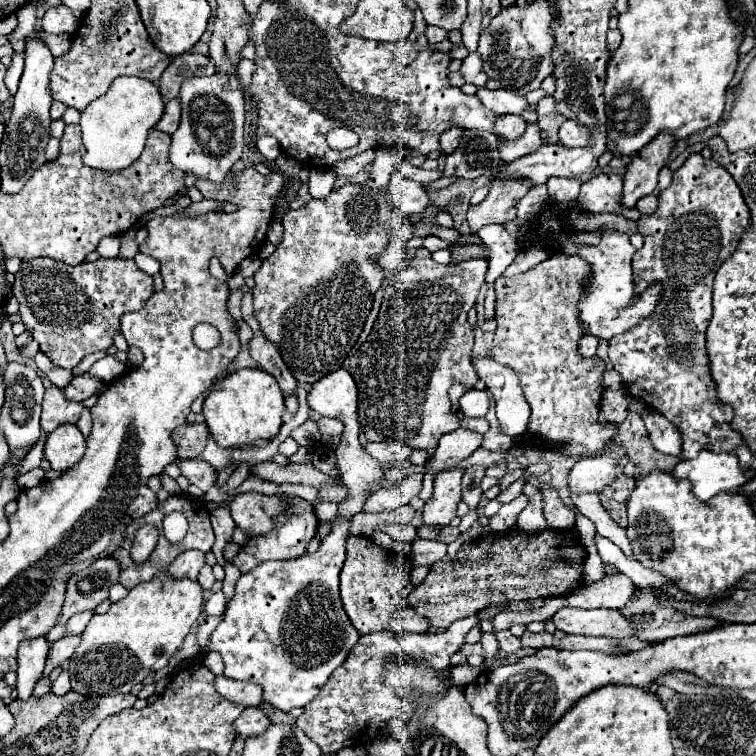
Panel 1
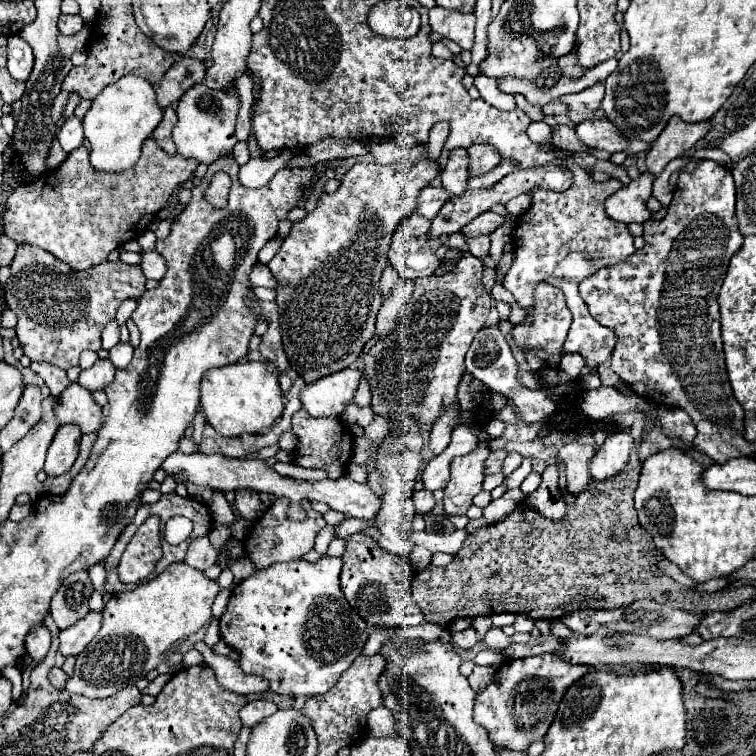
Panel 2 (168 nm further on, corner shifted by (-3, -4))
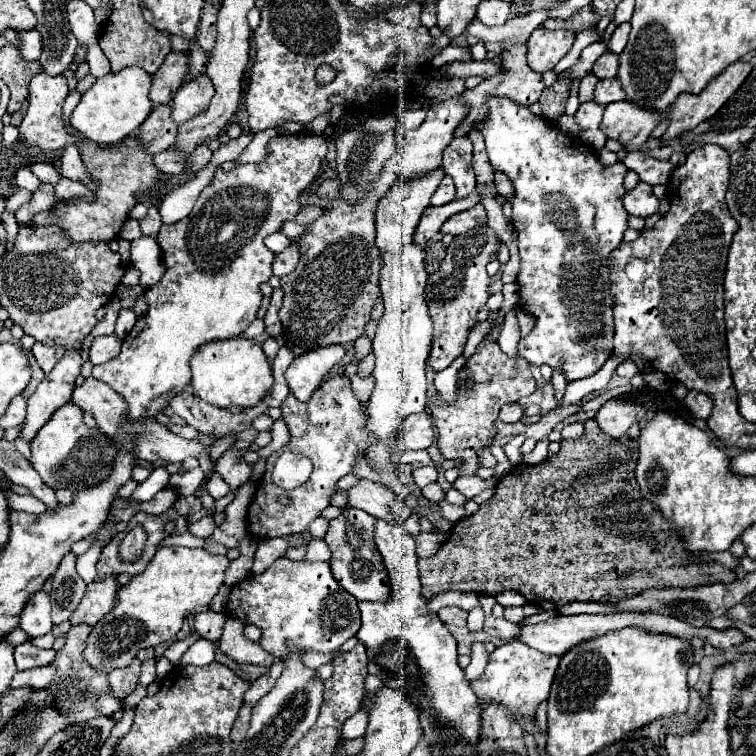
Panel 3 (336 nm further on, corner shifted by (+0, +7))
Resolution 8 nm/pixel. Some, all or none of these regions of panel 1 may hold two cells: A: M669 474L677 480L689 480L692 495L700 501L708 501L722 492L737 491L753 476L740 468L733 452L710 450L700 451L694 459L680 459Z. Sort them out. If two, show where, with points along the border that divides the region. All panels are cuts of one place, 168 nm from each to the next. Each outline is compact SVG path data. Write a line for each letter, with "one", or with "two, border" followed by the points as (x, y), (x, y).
A: one

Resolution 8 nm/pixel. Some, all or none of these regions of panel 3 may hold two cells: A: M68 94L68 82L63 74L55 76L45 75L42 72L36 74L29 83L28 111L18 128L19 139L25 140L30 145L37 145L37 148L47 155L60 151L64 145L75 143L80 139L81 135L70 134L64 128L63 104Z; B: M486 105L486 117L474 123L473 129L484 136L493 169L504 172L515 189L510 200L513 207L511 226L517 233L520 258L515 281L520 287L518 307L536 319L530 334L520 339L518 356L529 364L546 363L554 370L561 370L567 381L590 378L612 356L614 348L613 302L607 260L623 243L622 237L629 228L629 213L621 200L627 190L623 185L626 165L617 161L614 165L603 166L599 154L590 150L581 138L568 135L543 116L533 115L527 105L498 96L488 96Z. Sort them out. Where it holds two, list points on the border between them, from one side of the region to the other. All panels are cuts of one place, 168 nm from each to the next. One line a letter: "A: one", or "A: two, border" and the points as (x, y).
A: one
B: one

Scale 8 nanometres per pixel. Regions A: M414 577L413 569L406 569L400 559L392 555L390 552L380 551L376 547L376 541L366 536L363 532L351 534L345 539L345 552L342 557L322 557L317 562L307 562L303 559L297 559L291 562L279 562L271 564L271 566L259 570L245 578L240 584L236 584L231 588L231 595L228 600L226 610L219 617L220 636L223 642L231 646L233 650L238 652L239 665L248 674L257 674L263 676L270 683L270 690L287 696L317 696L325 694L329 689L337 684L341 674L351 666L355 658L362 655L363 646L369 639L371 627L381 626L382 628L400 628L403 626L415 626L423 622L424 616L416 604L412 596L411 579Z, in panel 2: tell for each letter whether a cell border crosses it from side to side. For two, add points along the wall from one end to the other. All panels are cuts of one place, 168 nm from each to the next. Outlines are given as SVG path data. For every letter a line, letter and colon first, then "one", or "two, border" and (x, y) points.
A: two, border (342, 557), (339, 572), (340, 590), (352, 609), (370, 628)

